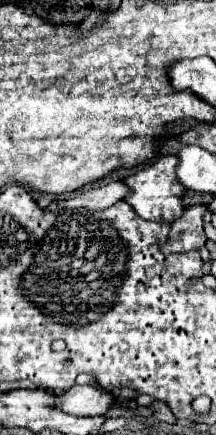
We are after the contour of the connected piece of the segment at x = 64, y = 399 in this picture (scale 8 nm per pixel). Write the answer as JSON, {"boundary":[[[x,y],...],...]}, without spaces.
{"boundary":[[[74,384],[72,388],[58,394],[54,408],[72,416],[100,416],[112,406],[112,400],[112,394],[100,386]]]}

